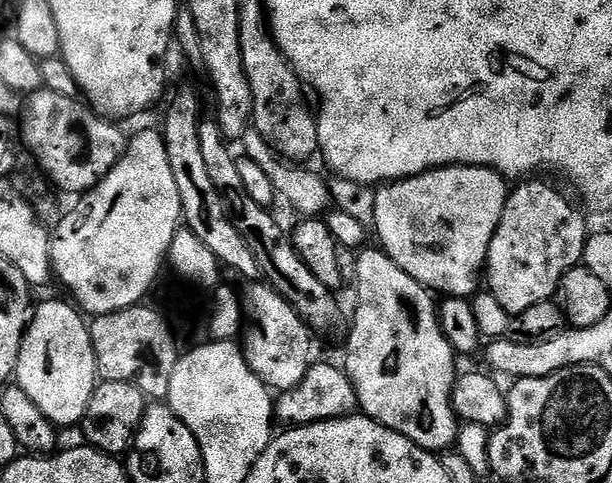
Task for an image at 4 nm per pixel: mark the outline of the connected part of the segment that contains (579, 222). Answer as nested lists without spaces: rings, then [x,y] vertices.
[[[539,179],[520,182],[523,184],[508,194],[487,254],[486,290],[497,297],[509,316],[525,313],[532,305],[552,302],[565,273],[582,264],[587,244],[589,228],[582,213],[553,184]]]

